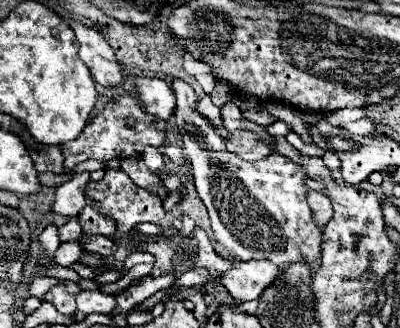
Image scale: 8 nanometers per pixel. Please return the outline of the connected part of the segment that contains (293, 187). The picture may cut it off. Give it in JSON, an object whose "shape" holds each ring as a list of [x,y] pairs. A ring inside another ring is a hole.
{"shape":[[[172,78],[172,90],[176,94],[176,126],[178,130],[182,130],[182,142],[184,142],[184,152],[192,164],[192,176],[194,176],[194,184],[198,190],[200,200],[204,202],[204,206],[208,208],[210,214],[210,222],[212,222],[212,230],[216,240],[236,258],[240,260],[270,260],[276,266],[282,264],[292,264],[298,260],[306,260],[314,266],[314,270],[320,266],[320,242],[322,242],[322,228],[316,226],[316,220],[312,216],[312,210],[308,206],[306,194],[308,194],[308,186],[306,186],[306,178],[308,174],[304,174],[302,166],[294,164],[290,158],[282,156],[282,154],[270,154],[264,160],[258,162],[244,162],[240,160],[236,154],[230,154],[224,146],[224,138],[220,138],[212,126],[208,124],[208,120],[204,116],[200,116],[198,112],[194,112],[196,106],[196,94],[190,88],[190,84],[186,84],[180,78]]]}

